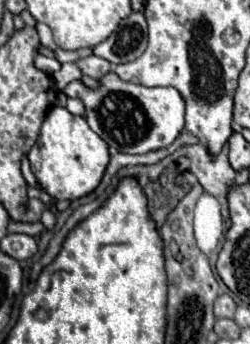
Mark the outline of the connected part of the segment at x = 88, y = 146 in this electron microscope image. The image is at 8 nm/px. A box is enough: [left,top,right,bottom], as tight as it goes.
[28,107,110,201]

